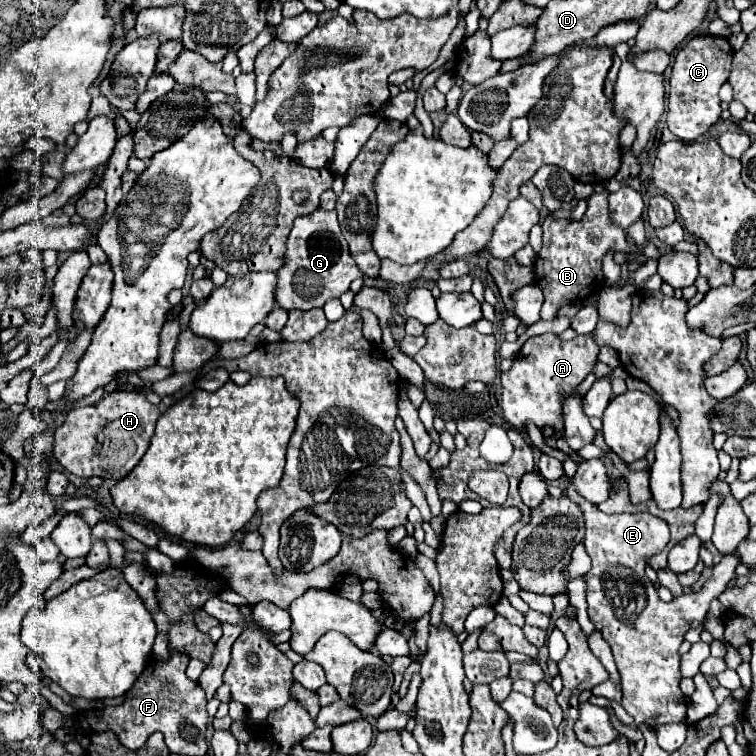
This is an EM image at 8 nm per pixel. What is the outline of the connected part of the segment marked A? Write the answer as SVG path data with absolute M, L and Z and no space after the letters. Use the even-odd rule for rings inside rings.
M555 333L537 335L525 341L515 363L509 371L501 373L503 385L503 415L505 419L519 431L527 433L527 423L535 423L539 429L553 427L557 433L563 425L561 403L563 397L573 391L593 369L597 361L599 345L593 341L591 335L579 335L573 341L561 341Z

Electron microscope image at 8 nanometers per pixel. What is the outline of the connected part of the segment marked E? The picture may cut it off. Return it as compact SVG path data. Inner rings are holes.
M569 485L565 495L579 505L585 517L585 539L583 545L593 565L591 571L581 579L587 585L589 619L603 639L611 645L617 669L623 685L623 709L634 719L635 725L647 723L651 727L667 723L679 723L687 713L687 697L679 689L679 645L689 629L703 625L709 605L723 593L727 583L735 577L739 557L723 555L721 563L715 565L713 577L703 585L699 593L681 595L669 603L663 603L645 575L649 557L661 553L669 543L669 527L663 519L651 513L621 513L605 515L597 505L585 501Z

